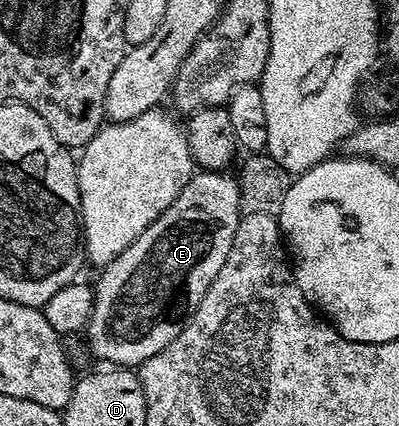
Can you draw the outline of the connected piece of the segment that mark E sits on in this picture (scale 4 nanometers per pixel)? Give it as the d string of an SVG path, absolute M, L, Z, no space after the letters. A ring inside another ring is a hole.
M201 170L194 173L193 177L189 179L189 182L183 188L183 192L179 192L179 196L171 204L171 208L167 208L167 212L163 212L159 216L159 220L155 220L155 224L151 224L143 232L143 236L139 236L127 248L123 248L123 252L119 252L119 256L115 256L115 260L108 262L98 273L101 275L98 276L97 282L95 281L93 311L89 317L89 325L83 331L84 337L89 337L90 352L95 357L102 358L105 361L102 363L112 364L117 368L140 367L141 363L146 362L151 356L155 356L155 352L163 352L163 348L167 348L167 344L171 344L171 340L175 340L175 336L179 336L181 327L185 325L189 315L192 314L194 308L199 304L199 300L203 300L211 280L215 280L215 276L219 276L219 268L223 268L223 260L227 260L227 252L231 252L237 225L240 224L242 217L241 184L236 177L232 178L229 172L222 172L220 170Z

